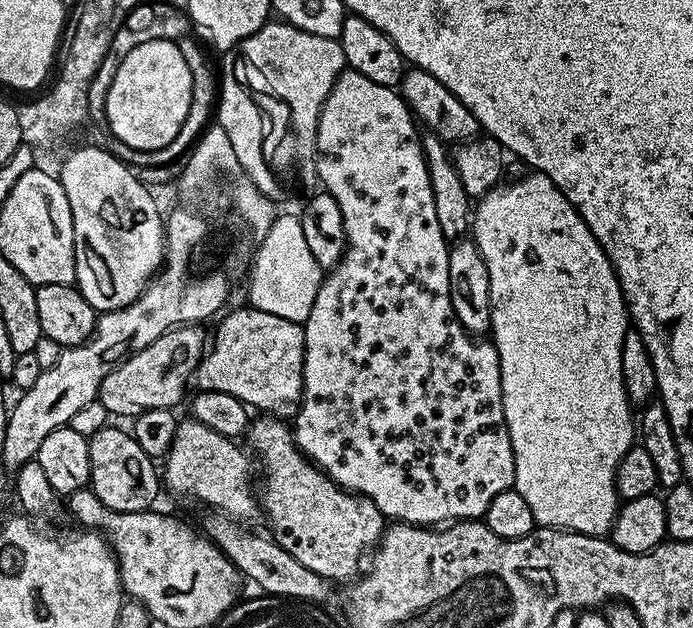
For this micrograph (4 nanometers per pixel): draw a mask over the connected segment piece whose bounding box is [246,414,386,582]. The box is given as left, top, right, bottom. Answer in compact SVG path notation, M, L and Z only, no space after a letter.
M267 414L256 419L249 423L246 440L252 443L251 451L258 457L259 467L260 464L264 467L264 485L258 488L258 504L272 527L271 538L322 578L331 582L351 581L361 571L360 559L364 555L365 559L380 543L386 527L385 516L370 498L340 487L316 467L300 451L293 429L289 425L287 428L283 419Z

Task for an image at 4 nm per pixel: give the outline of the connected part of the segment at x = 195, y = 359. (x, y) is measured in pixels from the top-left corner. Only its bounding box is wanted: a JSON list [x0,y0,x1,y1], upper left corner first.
[100,324,206,418]

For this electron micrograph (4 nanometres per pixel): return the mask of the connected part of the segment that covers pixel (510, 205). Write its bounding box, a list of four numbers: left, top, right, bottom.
[470,170,638,536]

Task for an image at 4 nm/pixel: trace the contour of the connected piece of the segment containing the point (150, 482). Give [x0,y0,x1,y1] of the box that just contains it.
[90,426,162,512]

